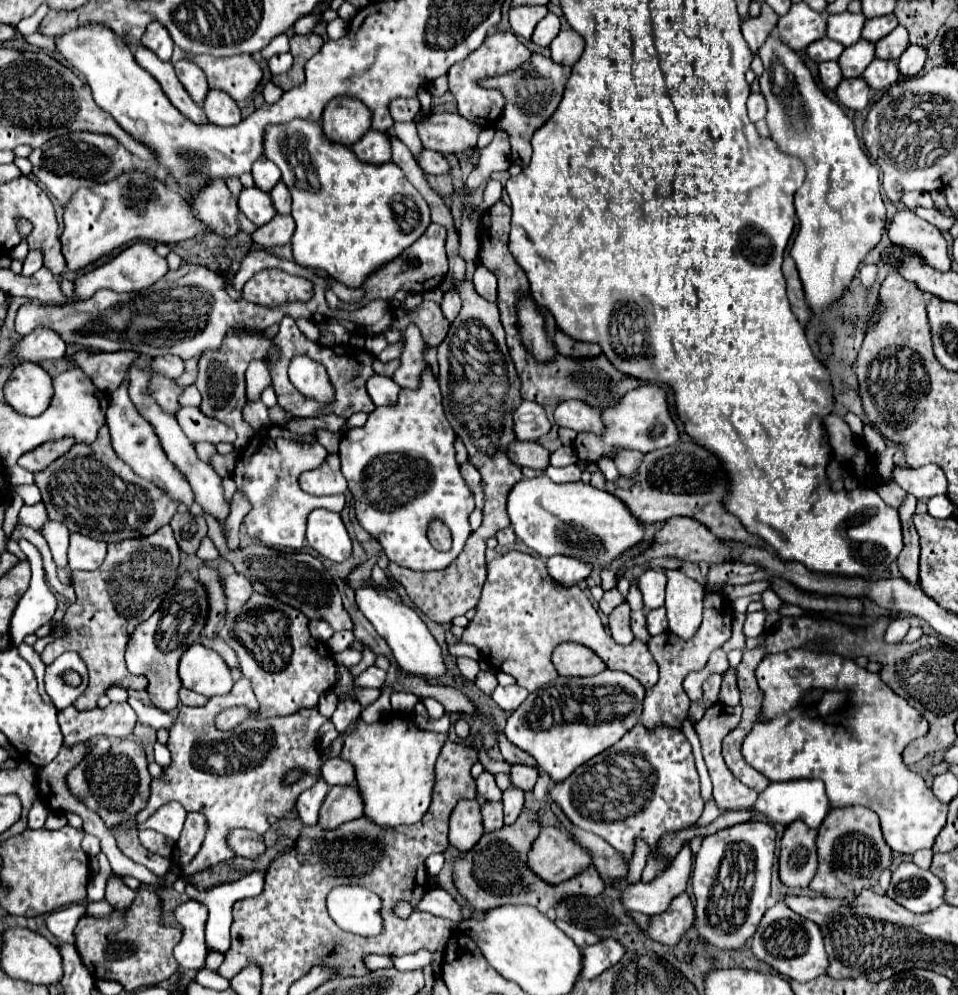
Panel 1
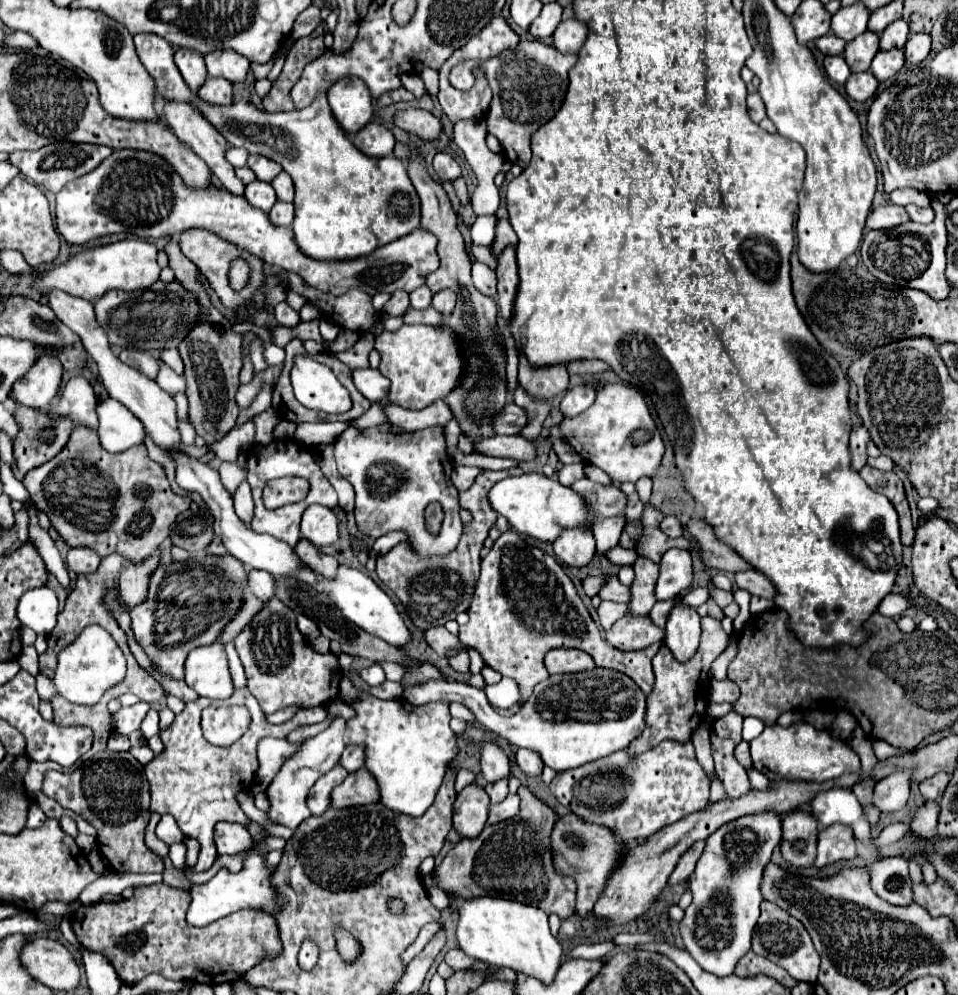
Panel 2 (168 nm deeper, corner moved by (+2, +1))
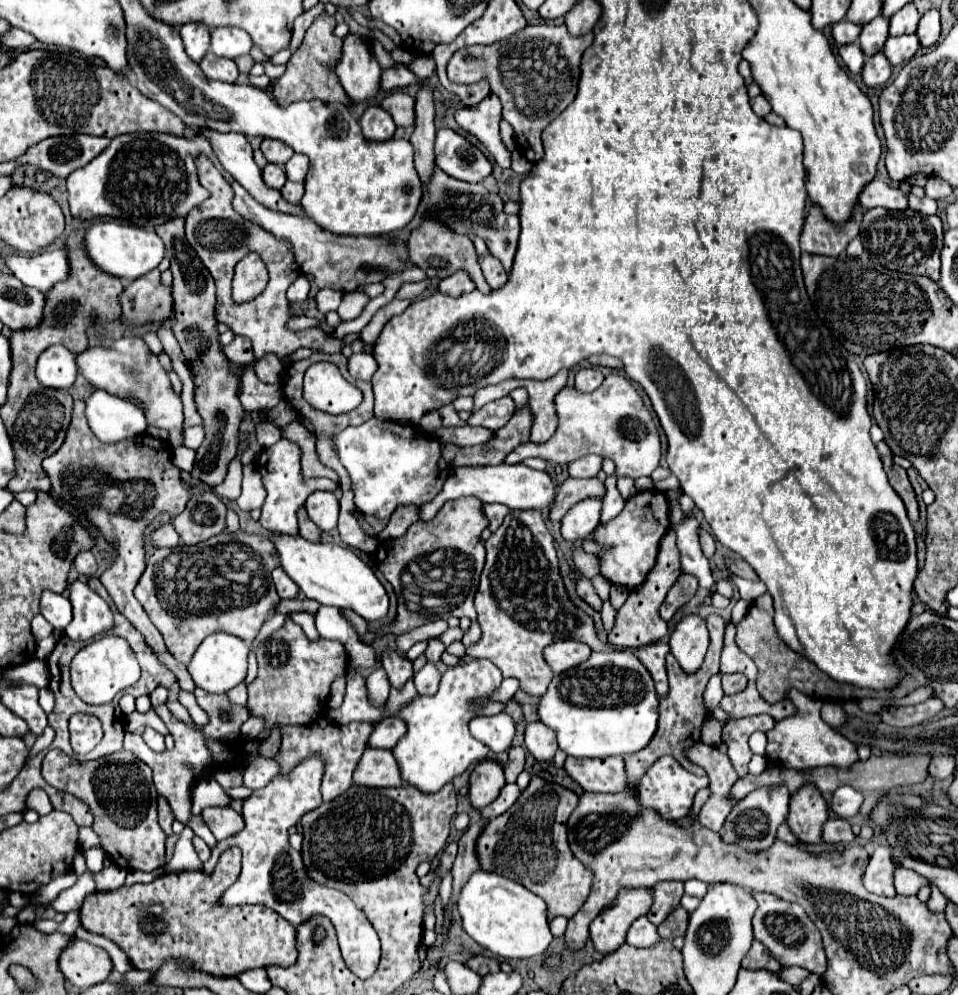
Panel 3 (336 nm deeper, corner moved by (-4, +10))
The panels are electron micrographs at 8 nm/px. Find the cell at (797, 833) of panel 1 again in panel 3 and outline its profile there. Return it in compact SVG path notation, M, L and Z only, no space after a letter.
M805 784L791 796L787 824L801 842L819 844L827 818L827 802L815 784Z

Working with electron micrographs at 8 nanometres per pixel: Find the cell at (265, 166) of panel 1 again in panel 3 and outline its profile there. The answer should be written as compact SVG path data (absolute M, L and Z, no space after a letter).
M265 138L261 144L261 150L271 164L283 164L285 166L287 160L293 156L293 150L285 142L275 140L275 138Z

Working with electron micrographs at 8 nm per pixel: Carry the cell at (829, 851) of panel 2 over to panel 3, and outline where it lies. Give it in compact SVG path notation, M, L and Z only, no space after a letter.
M833 818L825 822L823 828L823 842L827 844L851 844L855 840L855 834L851 832L851 826L843 818Z

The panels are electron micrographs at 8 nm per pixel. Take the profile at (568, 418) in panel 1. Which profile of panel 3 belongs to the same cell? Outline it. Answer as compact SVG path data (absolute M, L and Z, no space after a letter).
M581 368L575 374L575 388L581 392L593 392L601 386L603 378L603 372L599 372L597 368Z

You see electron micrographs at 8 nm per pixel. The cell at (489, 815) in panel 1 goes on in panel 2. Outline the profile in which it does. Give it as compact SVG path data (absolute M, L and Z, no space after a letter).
M507 777L497 781L497 783L493 783L493 785L485 785L485 791L487 791L489 799L491 799L491 805L501 803L507 797Z

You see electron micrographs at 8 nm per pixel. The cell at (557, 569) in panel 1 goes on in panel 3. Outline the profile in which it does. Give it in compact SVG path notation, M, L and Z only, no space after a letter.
M585 498L569 508L561 520L561 534L569 542L581 542L591 536L591 532L601 522L601 498Z

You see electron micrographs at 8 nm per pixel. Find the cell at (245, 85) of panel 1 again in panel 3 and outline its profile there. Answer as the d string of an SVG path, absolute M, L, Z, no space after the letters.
M213 28L211 30L211 52L225 58L237 58L249 54L253 42L251 36L239 28Z

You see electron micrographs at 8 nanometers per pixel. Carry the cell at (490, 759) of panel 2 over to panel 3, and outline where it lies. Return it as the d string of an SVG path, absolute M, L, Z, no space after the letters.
M501 712L497 716L479 716L471 720L469 724L471 734L487 744L491 752L503 752L511 746L511 740L515 736L515 722L509 714Z

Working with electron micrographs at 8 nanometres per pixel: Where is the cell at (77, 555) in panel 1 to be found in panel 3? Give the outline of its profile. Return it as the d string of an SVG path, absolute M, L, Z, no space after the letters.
M87 550L87 552L79 552L77 558L75 558L75 568L77 568L79 574L83 574L83 576L87 576L87 578L95 576L95 572L97 572L95 556L93 556L89 550Z

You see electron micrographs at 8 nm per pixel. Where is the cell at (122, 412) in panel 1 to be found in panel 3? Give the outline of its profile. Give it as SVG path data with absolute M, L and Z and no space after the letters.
M95 390L85 400L85 416L93 434L103 442L119 442L147 428L143 412L133 402L119 400L103 390Z

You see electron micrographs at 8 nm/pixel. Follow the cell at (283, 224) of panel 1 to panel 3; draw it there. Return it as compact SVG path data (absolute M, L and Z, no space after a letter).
M287 180L285 188L281 190L283 198L287 198L291 204L299 204L301 202L301 196L303 196L303 182L291 182Z

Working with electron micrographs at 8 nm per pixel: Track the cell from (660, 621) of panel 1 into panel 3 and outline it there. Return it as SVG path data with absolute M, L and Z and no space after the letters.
M681 574L679 580L673 584L663 602L663 605L660 607L660 616L668 622L671 620L671 616L685 604L689 602L689 598L697 592L699 588L699 582L695 576L691 574Z

